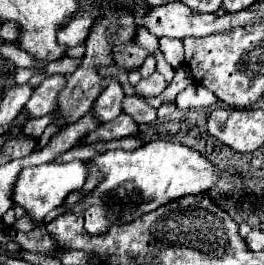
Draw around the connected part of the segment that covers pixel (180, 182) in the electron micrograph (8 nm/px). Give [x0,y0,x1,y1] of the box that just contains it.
[63,139,221,235]

